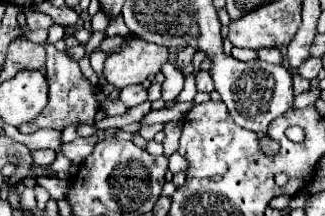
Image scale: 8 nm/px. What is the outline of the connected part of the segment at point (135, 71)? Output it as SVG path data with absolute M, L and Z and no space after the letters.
M134 38L120 52L108 56L104 76L110 84L122 90L124 86L142 84L148 76L158 74L166 62L168 48Z

